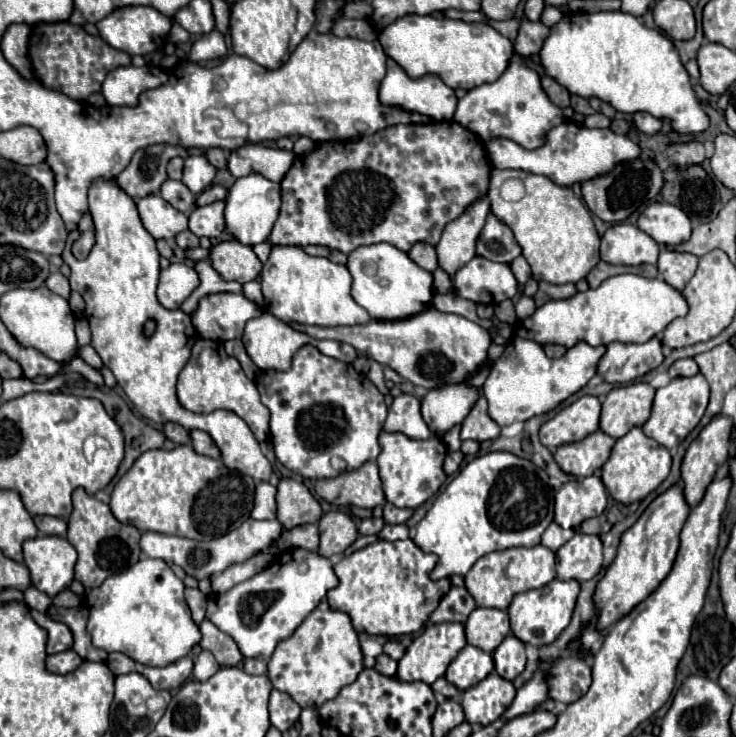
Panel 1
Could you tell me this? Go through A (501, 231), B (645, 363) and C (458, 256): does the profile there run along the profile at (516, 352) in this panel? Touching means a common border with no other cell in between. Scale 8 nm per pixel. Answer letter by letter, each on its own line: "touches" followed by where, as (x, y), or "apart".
A: apart
B: touches (598, 360)
C: apart

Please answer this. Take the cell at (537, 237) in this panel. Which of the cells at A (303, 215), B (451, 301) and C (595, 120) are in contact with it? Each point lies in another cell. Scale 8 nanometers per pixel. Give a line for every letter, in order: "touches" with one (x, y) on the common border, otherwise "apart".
A: touches (489, 181)
B: apart
C: apart

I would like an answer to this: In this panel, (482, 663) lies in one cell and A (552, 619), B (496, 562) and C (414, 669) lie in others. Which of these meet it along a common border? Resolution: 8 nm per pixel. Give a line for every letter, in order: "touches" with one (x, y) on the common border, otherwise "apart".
A: apart
B: apart
C: touches (454, 658)

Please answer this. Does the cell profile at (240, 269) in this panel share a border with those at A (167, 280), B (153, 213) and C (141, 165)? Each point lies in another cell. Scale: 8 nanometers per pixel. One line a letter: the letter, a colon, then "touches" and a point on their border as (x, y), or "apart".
A: apart
B: apart
C: apart

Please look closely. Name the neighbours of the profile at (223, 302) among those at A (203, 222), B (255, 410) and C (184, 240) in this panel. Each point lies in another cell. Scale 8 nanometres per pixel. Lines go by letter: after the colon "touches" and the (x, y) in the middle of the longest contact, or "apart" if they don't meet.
A: apart
B: touches (212, 339)
C: apart

